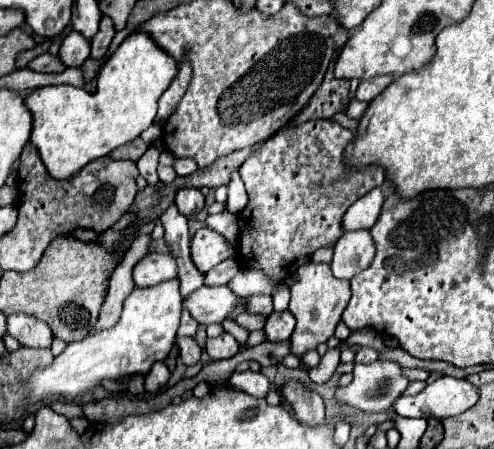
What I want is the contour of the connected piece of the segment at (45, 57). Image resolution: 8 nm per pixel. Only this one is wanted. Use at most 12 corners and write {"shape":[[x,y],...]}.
{"shape":[[43,53],[27,67],[39,73],[63,73],[57,55]]}

